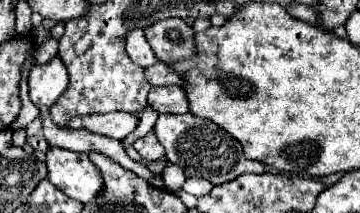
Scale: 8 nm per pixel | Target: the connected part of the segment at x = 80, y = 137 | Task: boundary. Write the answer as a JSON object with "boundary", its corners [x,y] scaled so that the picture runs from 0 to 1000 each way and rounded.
{"boundary":[[[114,512],[114,559],[119,559],[119,615],[125,615],[125,653],[142,681],[158,690],[181,690],[181,700],[203,700],[203,709],[225,709],[225,718],[292,718],[297,737],[319,746],[336,784],[364,793],[369,812],[381,812],[397,840],[419,840],[436,831],[431,812],[419,812],[408,784],[397,784],[392,765],[375,765],[369,746],[358,746],[358,728],[347,718],[336,662],[308,662],[297,653],[297,634],[264,634],[253,615],[236,606],[214,606],[214,615],[186,615],[158,596],[142,549],[136,549],[136,512]]]}

